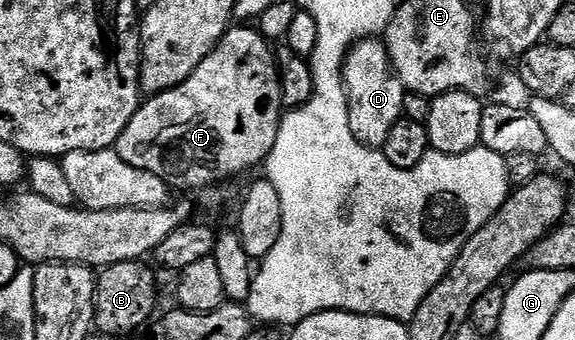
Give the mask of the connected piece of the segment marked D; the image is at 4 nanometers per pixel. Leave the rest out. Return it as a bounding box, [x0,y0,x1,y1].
[343,37,403,148]

